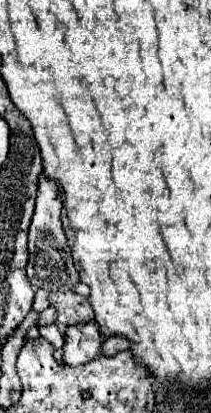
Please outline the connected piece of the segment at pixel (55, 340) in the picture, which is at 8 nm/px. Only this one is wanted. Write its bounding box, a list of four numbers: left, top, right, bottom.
[40,325,64,349]

